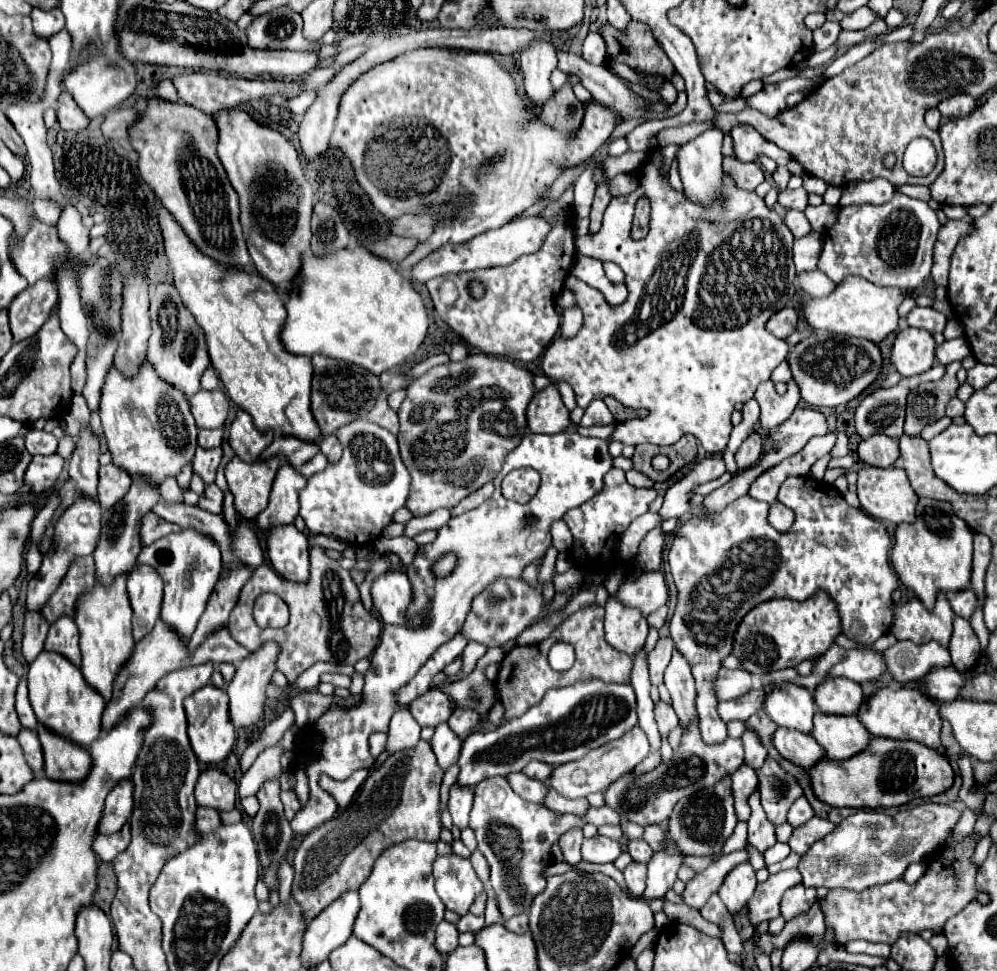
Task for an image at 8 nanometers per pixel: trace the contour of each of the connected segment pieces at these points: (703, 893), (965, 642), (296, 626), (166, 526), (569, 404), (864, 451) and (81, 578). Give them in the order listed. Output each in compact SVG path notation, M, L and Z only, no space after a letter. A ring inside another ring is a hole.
M733 851L729 855L723 855L719 859L719 863L711 863L703 873L695 875L685 891L683 891L683 899L687 905L691 905L693 909L701 909L703 903L707 903L707 899L719 891L723 879L727 877L727 873L731 869L735 869L739 863L749 863L749 853L747 851Z
M955 617L949 653L953 659L953 667L957 667L959 671L965 671L977 663L977 659L981 655L981 645L967 619Z
M311 547L309 549L309 561L311 561L311 571L309 571L309 581L307 583L295 583L289 579L283 579L281 575L277 575L269 565L261 565L255 569L255 573L251 575L251 579L243 585L239 599L231 611L231 619L229 619L229 631L231 637L243 645L249 651L257 651L259 647L263 647L263 643L267 641L275 641L279 645L279 657L277 657L277 669L287 677L289 683L295 683L297 677L309 669L313 663L317 661L327 661L327 663L335 663L335 665L355 665L359 659L369 657L373 653L373 649L379 643L379 633L381 633L381 623L363 607L361 597L359 597L359 589L351 579L351 573L343 567L337 565L337 561L325 557L321 547ZM261 593L275 593L279 595L287 607L289 607L289 623L281 629L261 629L255 619L253 619L253 603Z
M149 511L145 515L145 531L141 531L141 539L143 539L143 547L145 545L151 545L153 541L161 539L163 535L169 535L169 533L177 533L181 527L171 523L171 521L165 521L165 519L159 519L159 515L155 515L153 511Z
M555 383L557 385L557 389L559 389L559 393L561 393L561 397L563 397L563 403L565 403L565 407L569 409L569 411L573 411L575 407L577 407L577 403L575 403L575 393L573 393L573 389L567 385L567 383Z
M873 435L871 439L863 439L859 443L859 459L867 465L873 465L873 467L891 467L897 459L899 459L899 441L897 439L887 439L887 435Z
M81 557L77 559L67 575L63 577L61 585L57 587L57 591L47 599L47 603L43 605L45 617L47 621L55 621L61 615L69 615L73 617L73 609L75 609L75 601L81 593L89 591L95 583L95 565L91 563L91 557Z

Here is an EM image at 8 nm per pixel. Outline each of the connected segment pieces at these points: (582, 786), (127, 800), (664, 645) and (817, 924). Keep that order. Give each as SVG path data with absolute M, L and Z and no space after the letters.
M633 727L631 731L623 733L623 737L605 743L603 747L597 747L595 751L589 751L583 759L565 763L555 767L553 775L549 777L549 785L563 797L567 799L579 799L579 797L587 797L589 793L597 793L597 791L607 791L607 787L619 779L621 775L629 773L637 763L641 763L645 757L649 755L649 741L647 735L643 735L641 727Z
M121 781L117 787L113 787L111 795L105 799L103 819L99 821L99 831L103 835L115 833L123 827L123 823L129 819L133 809L133 783Z
M671 637L659 639L657 647L649 653L649 675L651 675L651 685L659 687L663 683L663 671L671 661L671 651L673 651L673 643Z
M819 901L805 913L805 915L799 915L791 921L785 923L785 929L777 935L777 937L771 937L769 933L763 933L761 935L761 941L759 941L759 947L769 955L771 949L779 947L783 949L795 935L805 935L805 937L811 937L815 943L821 945L821 951L827 947L825 939L823 939L823 933L825 933L825 919L823 919L823 911L819 907Z

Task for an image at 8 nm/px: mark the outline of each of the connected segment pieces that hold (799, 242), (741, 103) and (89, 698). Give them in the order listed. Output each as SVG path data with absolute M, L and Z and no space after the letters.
M811 231L809 235L805 235L801 239L795 239L793 261L797 267L797 275L801 275L803 271L817 269L821 247L823 247L823 237L815 235L815 231Z
M739 97L739 99L733 99L733 101L725 101L721 107L717 107L719 113L735 113L735 111L743 111L747 109L747 97Z
M41 651L37 659L29 665L27 677L29 699L39 723L83 747L89 747L101 735L101 713L105 701L99 695L99 691L95 691L85 681L81 669L73 665L67 657L51 651Z

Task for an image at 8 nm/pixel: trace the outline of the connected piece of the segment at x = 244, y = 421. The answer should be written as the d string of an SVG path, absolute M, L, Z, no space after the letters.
M237 411L233 423L229 425L229 445L237 457L247 459L247 463L257 461L261 451L271 443L271 431L259 431L253 425L253 419L245 411Z

